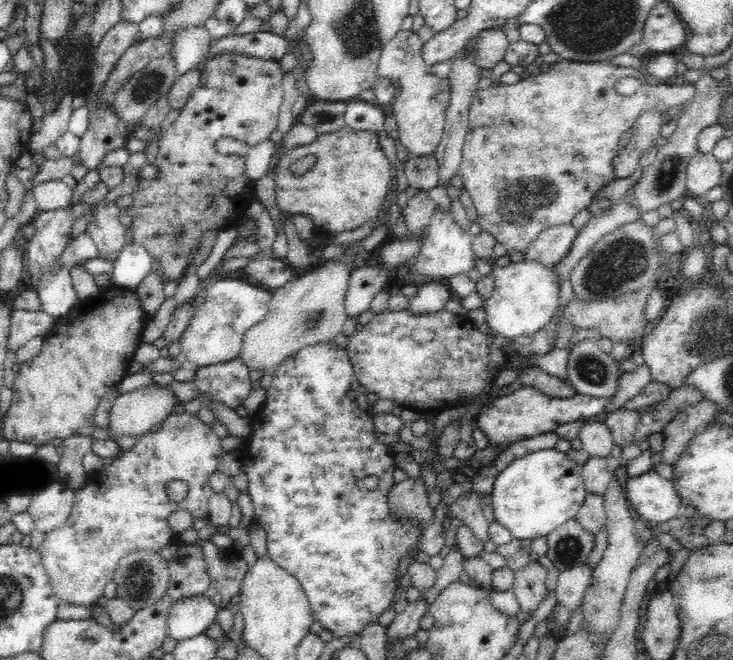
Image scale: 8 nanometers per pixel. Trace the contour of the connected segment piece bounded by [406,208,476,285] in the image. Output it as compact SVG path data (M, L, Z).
M435 208L431 216L429 226L426 228L426 240L418 252L416 258L412 258L406 268L408 268L408 280L411 284L424 284L430 281L447 280L456 274L466 273L473 268L473 260L476 258L471 247L472 236L468 234L449 212L441 212Z

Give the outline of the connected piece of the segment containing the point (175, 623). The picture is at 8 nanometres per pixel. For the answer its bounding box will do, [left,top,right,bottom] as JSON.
[167,594,219,641]

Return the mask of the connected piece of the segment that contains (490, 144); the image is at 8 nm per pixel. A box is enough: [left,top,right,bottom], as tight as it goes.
[457,59,695,254]

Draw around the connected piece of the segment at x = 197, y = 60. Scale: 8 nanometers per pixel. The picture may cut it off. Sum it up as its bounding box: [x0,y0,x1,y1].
[169,24,212,75]

